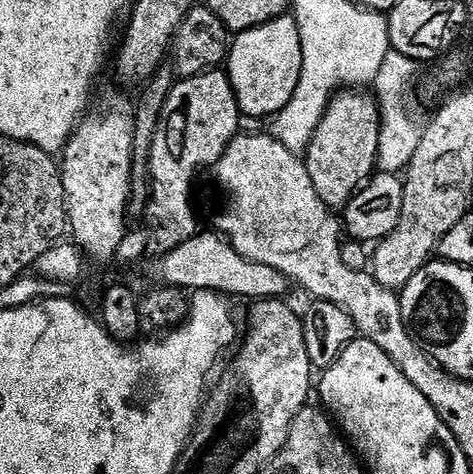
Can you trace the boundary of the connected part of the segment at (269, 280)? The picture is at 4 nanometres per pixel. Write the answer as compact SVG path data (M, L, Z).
M198 232L173 251L166 252L161 265L162 279L168 286L180 287L184 291L214 291L227 297L241 297L248 301L283 299L291 284L285 274L269 265L259 265L243 258L237 250L226 243L216 232Z

